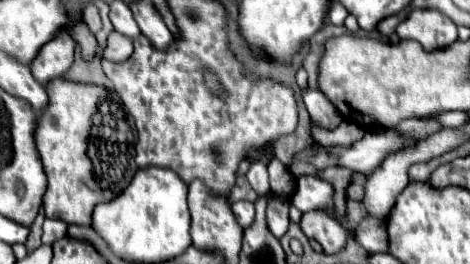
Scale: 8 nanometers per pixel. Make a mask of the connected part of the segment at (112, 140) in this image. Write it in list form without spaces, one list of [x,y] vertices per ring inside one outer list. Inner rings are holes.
[[[66,79],[50,81],[46,85],[46,91],[50,95],[50,107],[42,111],[36,127],[36,147],[40,151],[44,173],[48,177],[48,189],[44,193],[42,207],[48,219],[60,219],[68,225],[90,225],[94,205],[118,197],[138,171],[138,165],[134,161],[134,147],[138,137],[136,125],[132,115],[126,113],[116,91],[108,91],[98,85],[70,83]]]

